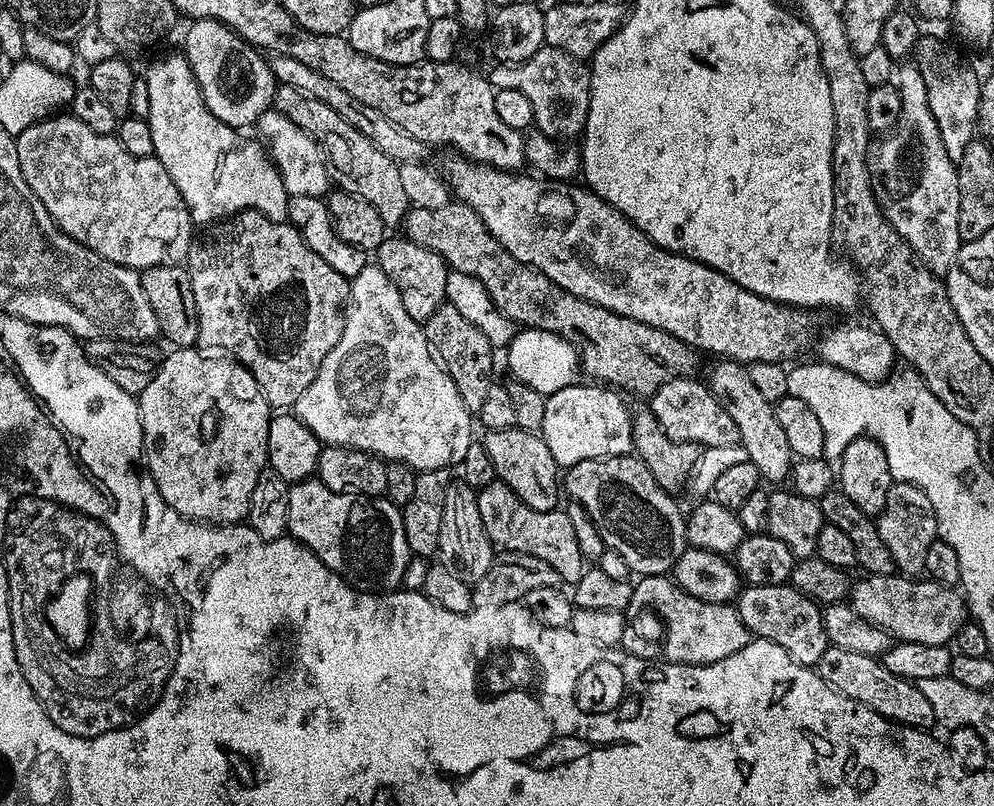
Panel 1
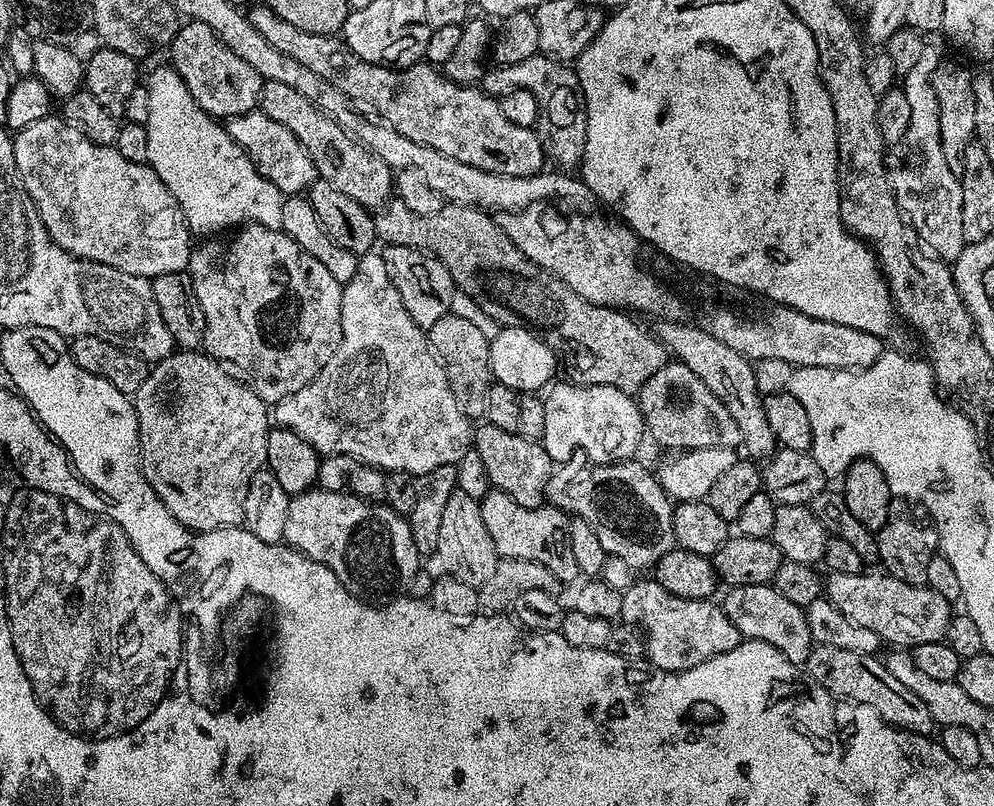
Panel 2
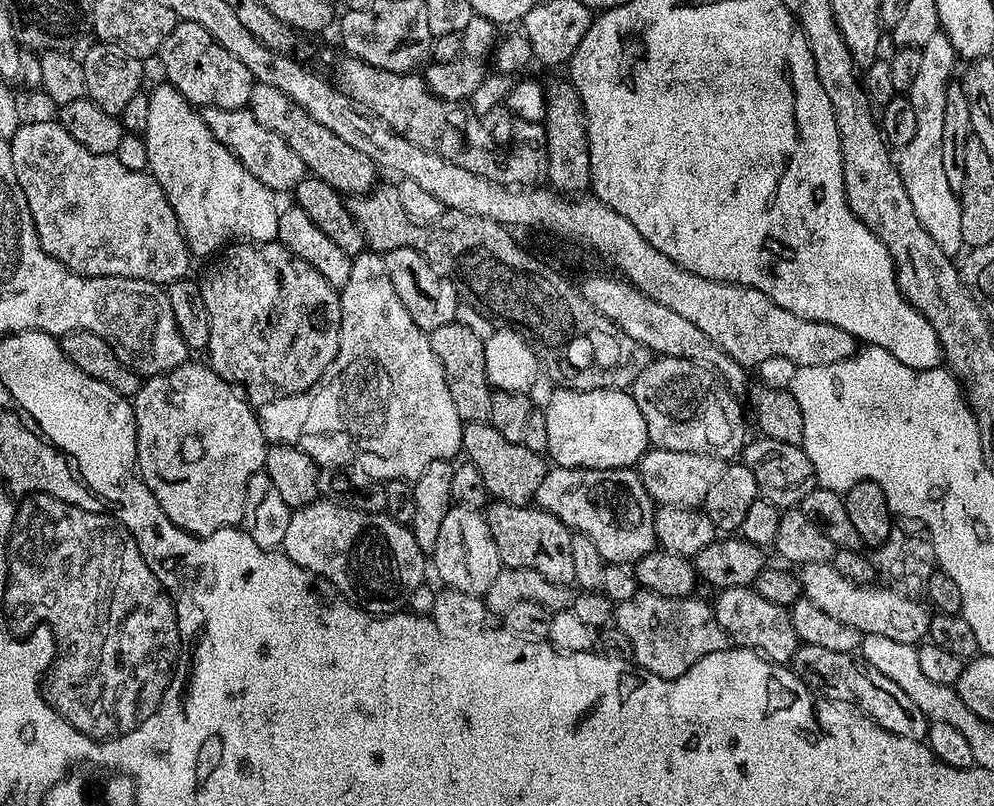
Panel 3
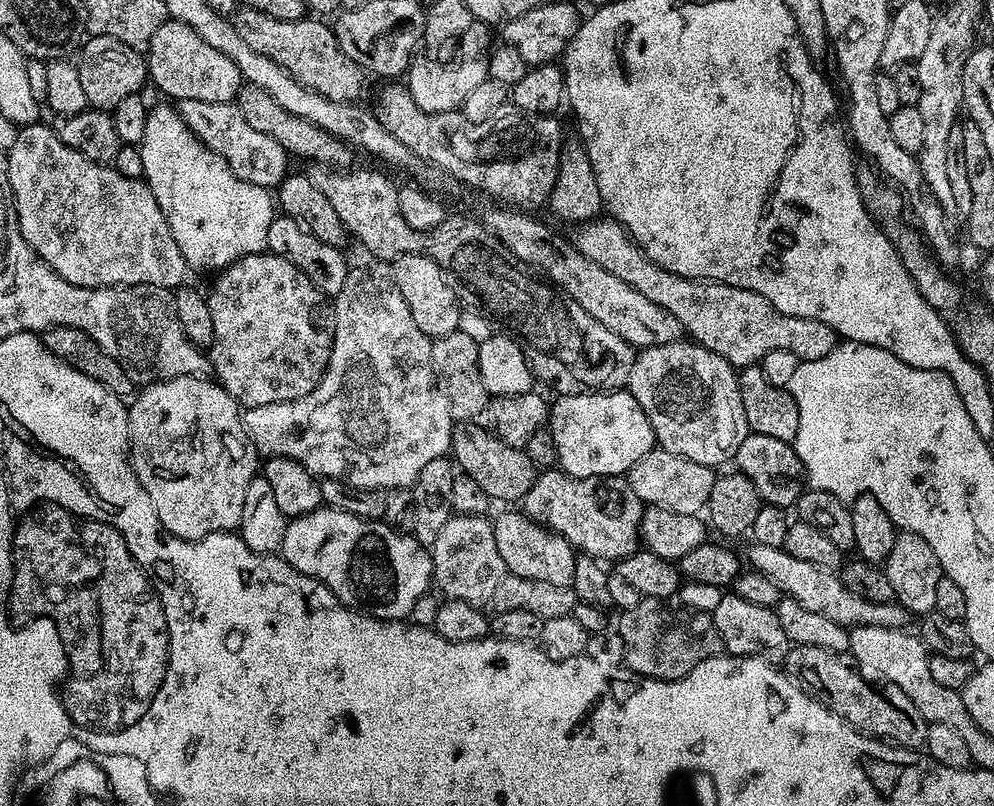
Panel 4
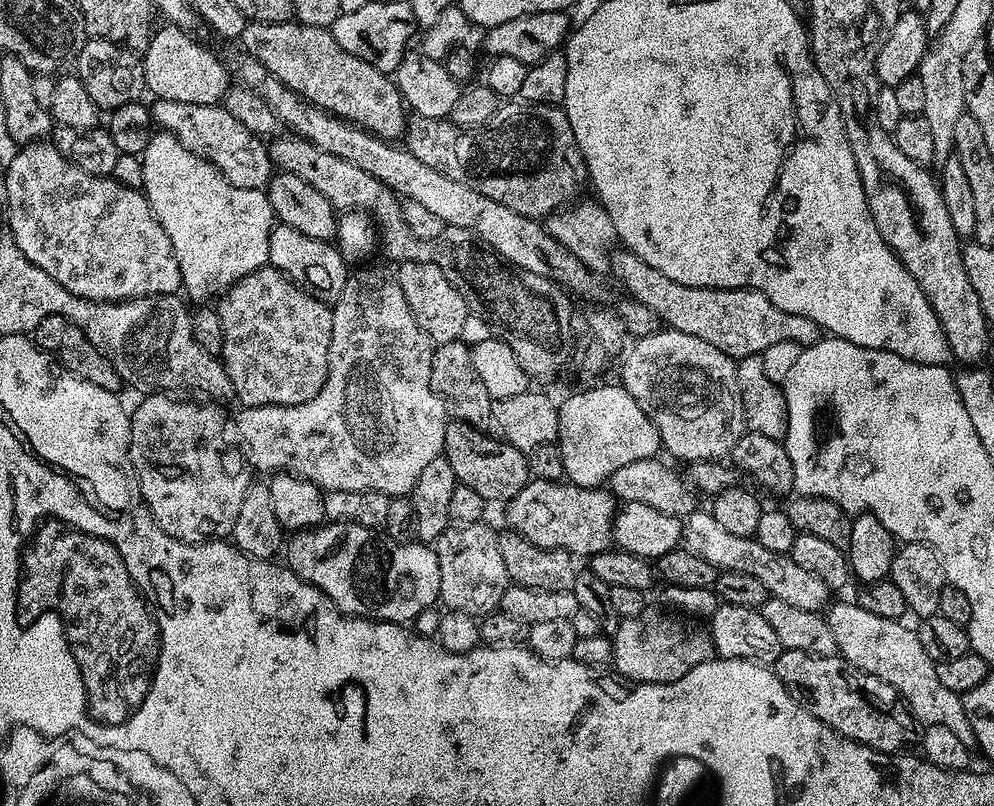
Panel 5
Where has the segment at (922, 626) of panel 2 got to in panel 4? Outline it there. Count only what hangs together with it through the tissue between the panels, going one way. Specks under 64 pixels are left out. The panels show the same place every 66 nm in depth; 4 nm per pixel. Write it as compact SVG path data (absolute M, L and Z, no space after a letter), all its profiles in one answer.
M755 542L749 543L748 560L753 569L766 578L770 578L778 586L783 595L794 598L794 602L802 602L806 610L814 610L814 614L822 614L822 618L830 618L845 626L869 624L870 626L886 626L887 628L904 628L910 613L900 604L879 604L866 598L858 598L846 590L839 575L831 568L814 566L814 562L802 562L802 558L794 558L785 548L762 546Z

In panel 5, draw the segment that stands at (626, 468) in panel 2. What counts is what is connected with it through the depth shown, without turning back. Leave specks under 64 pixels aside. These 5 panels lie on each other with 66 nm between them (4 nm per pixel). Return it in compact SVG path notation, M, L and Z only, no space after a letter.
M530 479L524 489L506 504L511 531L543 548L571 552L573 557L591 558L609 551L612 523L616 520L618 501L607 487L579 488L558 480Z

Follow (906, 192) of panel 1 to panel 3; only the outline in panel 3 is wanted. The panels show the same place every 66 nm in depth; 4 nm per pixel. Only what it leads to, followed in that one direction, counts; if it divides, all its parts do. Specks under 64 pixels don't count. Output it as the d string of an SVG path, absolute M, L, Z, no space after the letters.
M939 31L920 49L922 62L918 66L918 74L914 77L914 86L906 93L908 101L914 106L914 114L918 121L918 134L898 152L900 177L906 186L906 194L910 198L910 206L914 206L914 214L918 222L938 242L946 255L955 257L959 248L965 247L962 238L962 210L957 192L951 189L950 181L942 167L942 133L946 115L946 94L950 87L948 79L958 63L958 55L944 32Z

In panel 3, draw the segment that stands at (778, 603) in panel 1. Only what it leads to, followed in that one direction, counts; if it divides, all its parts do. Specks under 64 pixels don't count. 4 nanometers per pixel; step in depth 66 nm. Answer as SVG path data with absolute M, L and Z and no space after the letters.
M755 587L747 588L722 588L719 589L717 600L714 600L718 626L728 636L729 641L737 648L749 648L761 656L767 656L775 664L787 665L792 655L800 647L800 639L796 636L794 622L790 622L788 608L778 606L762 598Z

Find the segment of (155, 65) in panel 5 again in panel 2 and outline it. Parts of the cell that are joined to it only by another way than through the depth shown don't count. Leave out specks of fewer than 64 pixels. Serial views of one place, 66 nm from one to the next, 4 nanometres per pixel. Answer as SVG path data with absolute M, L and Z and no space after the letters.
M188 20L181 23L172 39L170 51L170 67L179 74L182 82L186 82L186 90L194 94L194 102L198 102L202 110L217 118L244 116L247 112L257 111L264 85L258 70L254 70L246 58L238 58L238 54L234 54L226 42L219 40L206 22Z

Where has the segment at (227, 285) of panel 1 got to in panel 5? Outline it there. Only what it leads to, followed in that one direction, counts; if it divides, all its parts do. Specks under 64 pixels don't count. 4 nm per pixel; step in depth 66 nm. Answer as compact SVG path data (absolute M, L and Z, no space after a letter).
M265 266L246 274L223 293L218 300L218 311L224 335L219 359L230 378L235 399L240 399L243 407L294 406L310 402L322 390L328 377L330 338L334 330L332 308L325 301L293 284L277 268Z

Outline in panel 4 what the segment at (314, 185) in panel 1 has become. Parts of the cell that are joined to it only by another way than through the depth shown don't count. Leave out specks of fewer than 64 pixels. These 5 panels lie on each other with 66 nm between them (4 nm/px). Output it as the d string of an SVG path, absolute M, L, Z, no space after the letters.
M182 100L179 101L178 111L182 122L186 122L188 129L207 148L214 150L214 154L222 154L222 158L226 158L230 170L234 170L234 174L238 174L238 178L242 178L242 182L250 182L254 186L276 190L284 181L284 177L289 175L288 151L282 146L278 146L278 142L274 142L274 138L261 134L259 130L254 130L254 126L250 126L250 122L246 122L246 118L242 118L242 110L238 110L235 102L227 104L226 102Z

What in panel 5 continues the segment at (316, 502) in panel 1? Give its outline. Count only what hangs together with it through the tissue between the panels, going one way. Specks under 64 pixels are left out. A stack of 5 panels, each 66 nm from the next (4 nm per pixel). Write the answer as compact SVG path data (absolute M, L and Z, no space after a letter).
M325 522L295 533L287 541L286 552L287 548L287 567L322 590L346 616L407 625L440 599L438 558L435 547L427 543L399 544L383 531L361 524Z

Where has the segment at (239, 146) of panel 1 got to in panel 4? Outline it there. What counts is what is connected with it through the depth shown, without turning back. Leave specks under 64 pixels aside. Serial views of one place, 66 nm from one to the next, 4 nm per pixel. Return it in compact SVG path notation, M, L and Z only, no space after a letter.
M171 103L168 104L160 104L157 108L155 105L148 109L146 135L138 146L142 154L142 179L150 186L154 198L158 198L158 206L162 206L162 214L170 226L170 234L174 234L174 242L178 242L178 250L182 250L182 258L188 263L189 269L223 270L243 256L265 251L268 248L270 222L274 215L273 193L262 186L242 182L242 178L238 178L238 174L230 170L226 158L207 148L188 129L186 122L182 122L179 111Z

